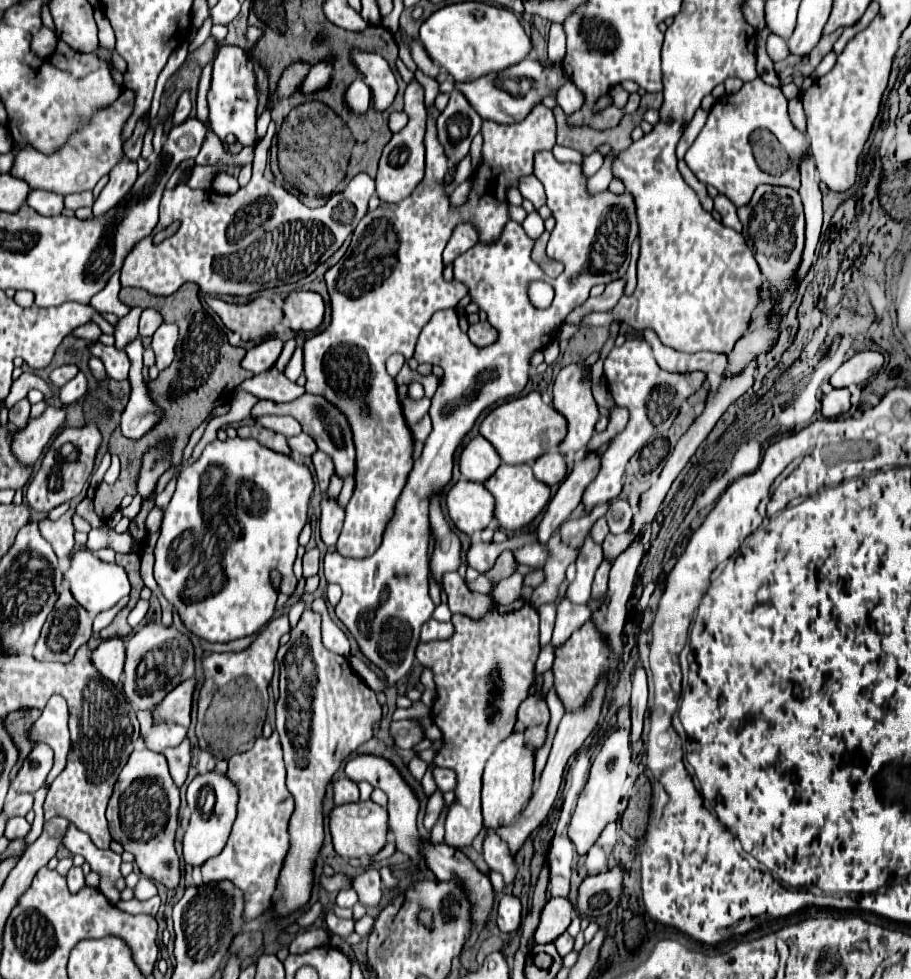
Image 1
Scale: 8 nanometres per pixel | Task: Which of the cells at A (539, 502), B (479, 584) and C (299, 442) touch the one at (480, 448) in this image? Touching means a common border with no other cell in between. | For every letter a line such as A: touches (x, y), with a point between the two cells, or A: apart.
A: touches (491, 474)
B: apart
C: apart

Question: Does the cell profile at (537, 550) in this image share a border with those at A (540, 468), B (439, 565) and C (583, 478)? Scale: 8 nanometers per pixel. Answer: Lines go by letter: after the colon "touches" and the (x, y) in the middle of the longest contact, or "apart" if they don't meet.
A: apart
B: apart
C: touches (539, 540)

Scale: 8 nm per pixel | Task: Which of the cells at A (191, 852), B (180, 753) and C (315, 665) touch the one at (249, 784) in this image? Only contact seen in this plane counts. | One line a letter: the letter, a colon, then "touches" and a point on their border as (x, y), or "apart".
A: touches (232, 823)
B: apart
C: touches (290, 817)

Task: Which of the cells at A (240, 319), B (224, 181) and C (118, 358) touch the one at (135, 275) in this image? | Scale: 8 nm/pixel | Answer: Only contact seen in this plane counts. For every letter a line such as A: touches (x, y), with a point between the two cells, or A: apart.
A: touches (211, 295)
B: touches (224, 193)
C: apart

